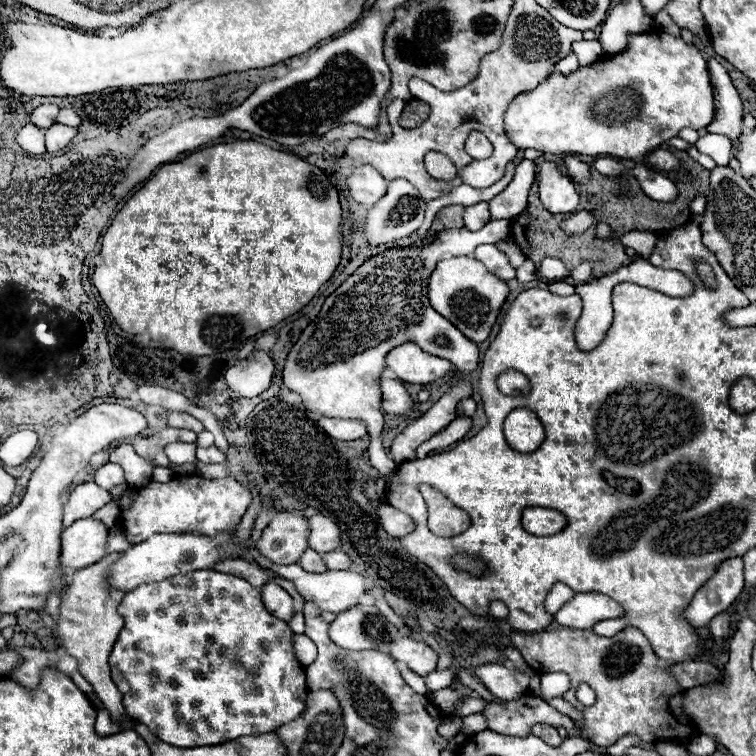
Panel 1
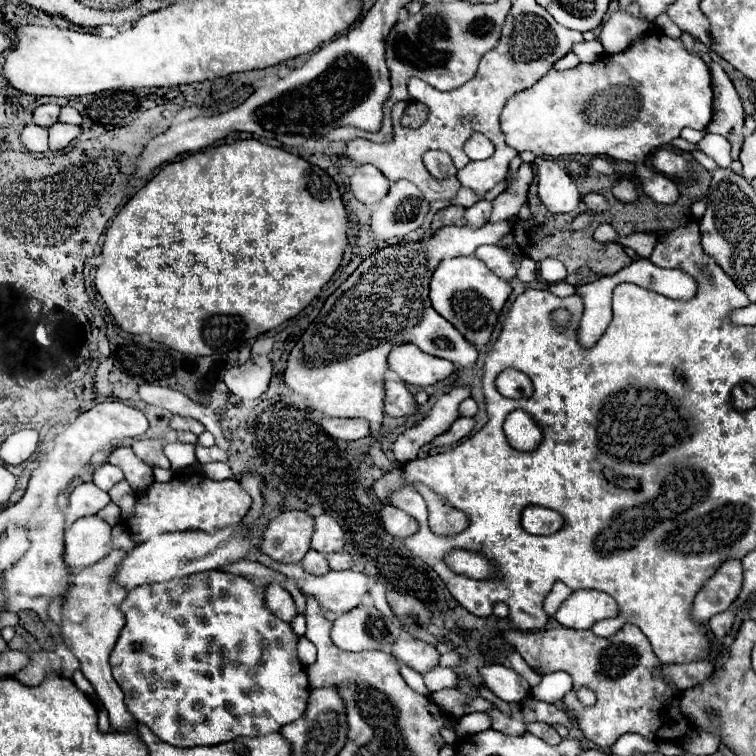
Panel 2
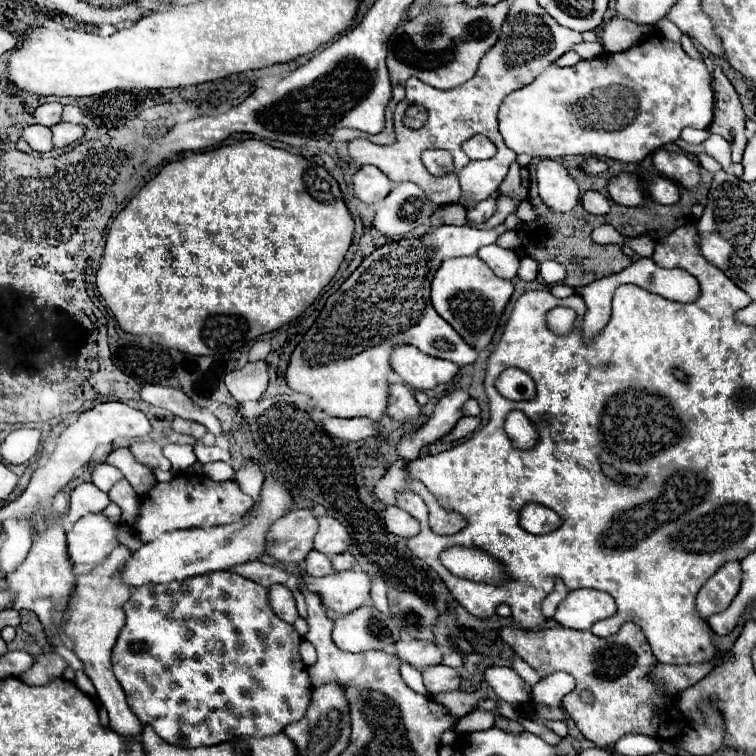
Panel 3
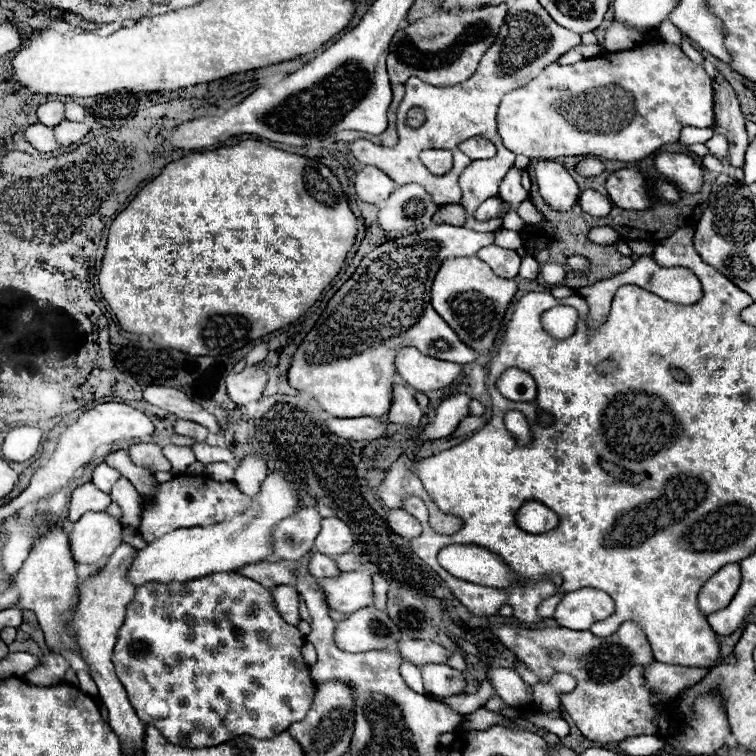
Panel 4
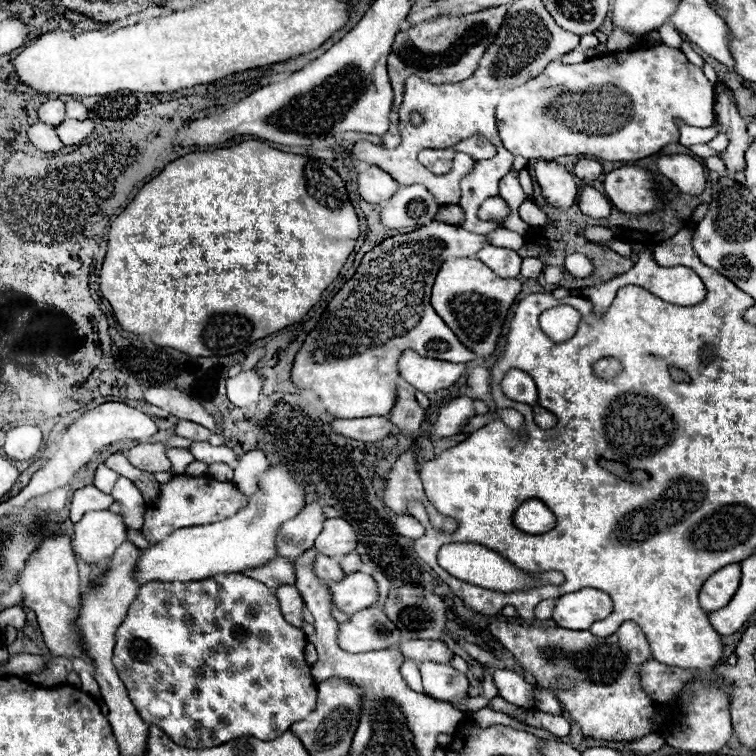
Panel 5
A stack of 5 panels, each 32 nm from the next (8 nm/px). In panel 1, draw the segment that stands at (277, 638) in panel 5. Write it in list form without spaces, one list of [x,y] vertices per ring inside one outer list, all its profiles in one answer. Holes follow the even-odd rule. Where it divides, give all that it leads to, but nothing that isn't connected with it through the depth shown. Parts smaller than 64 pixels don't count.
[[[200,570],[190,572],[184,576],[174,576],[164,582],[154,584],[142,584],[134,590],[130,590],[124,600],[118,606],[118,612],[124,616],[124,628],[114,644],[114,650],[110,654],[110,672],[112,680],[116,682],[118,690],[124,694],[124,706],[126,712],[140,724],[146,724],[150,732],[154,732],[160,740],[172,744],[172,746],[216,746],[230,742],[238,736],[258,736],[266,732],[274,732],[286,722],[296,720],[304,712],[308,686],[304,676],[304,666],[296,660],[294,654],[294,642],[292,642],[292,630],[286,622],[272,616],[264,604],[262,604],[262,590],[252,588],[246,580],[240,580],[236,576],[224,576],[222,572],[212,570]]]

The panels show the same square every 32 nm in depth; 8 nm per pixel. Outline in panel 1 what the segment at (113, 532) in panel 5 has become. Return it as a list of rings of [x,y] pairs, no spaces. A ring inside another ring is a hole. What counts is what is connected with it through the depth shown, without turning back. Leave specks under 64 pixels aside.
[[[94,518],[76,520],[62,532],[62,566],[72,572],[96,564],[108,554],[108,526]]]

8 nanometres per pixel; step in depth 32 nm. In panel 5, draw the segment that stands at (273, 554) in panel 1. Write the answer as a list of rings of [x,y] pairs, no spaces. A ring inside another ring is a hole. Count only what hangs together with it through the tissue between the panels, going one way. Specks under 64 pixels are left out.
[[[314,502],[308,504],[294,520],[282,524],[278,536],[278,556],[294,560],[308,548],[312,548],[316,536],[322,532],[324,520],[328,520],[324,506],[320,502]]]

